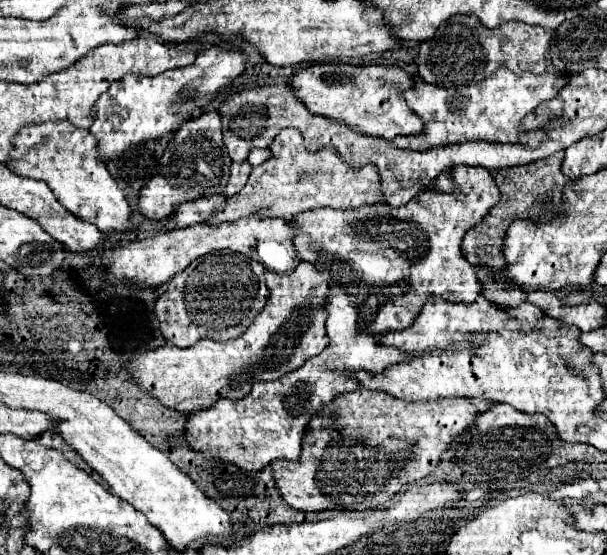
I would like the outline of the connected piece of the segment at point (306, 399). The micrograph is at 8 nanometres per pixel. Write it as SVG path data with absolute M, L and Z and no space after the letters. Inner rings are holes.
M454 165L450 169L452 181L460 185L456 193L440 193L432 187L424 189L412 201L402 207L390 207L388 203L364 205L360 209L332 209L332 207L316 207L304 213L298 213L292 223L296 225L294 247L300 261L312 263L328 281L330 291L326 293L324 309L328 311L326 331L330 337L330 345L316 357L308 359L296 371L284 375L278 381L254 383L250 395L244 401L228 401L220 399L212 409L196 411L188 417L184 431L190 449L200 453L208 453L214 461L226 461L228 465L236 465L244 471L262 471L274 459L298 461L300 445L306 431L308 421L316 415L324 403L336 399L336 395L354 391L360 383L348 377L348 371L368 371L382 373L388 365L396 361L408 361L410 355L402 353L394 347L384 347L376 341L380 333L400 331L416 319L422 305L430 295L438 295L448 301L472 303L480 295L480 283L476 277L476 269L468 265L468 261L460 255L460 241L464 233L476 225L490 207L500 201L500 191L494 183L494 177L484 167L468 167ZM372 297L378 299L378 307L372 313Z

